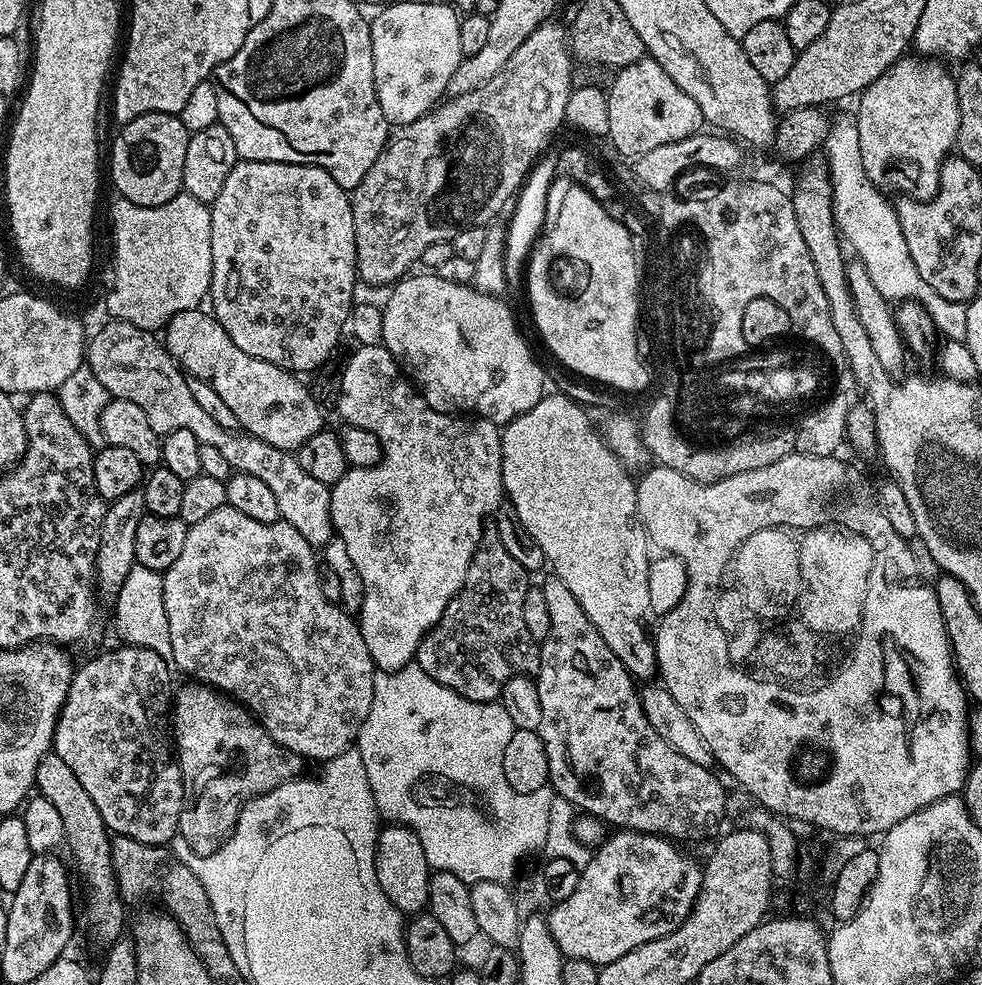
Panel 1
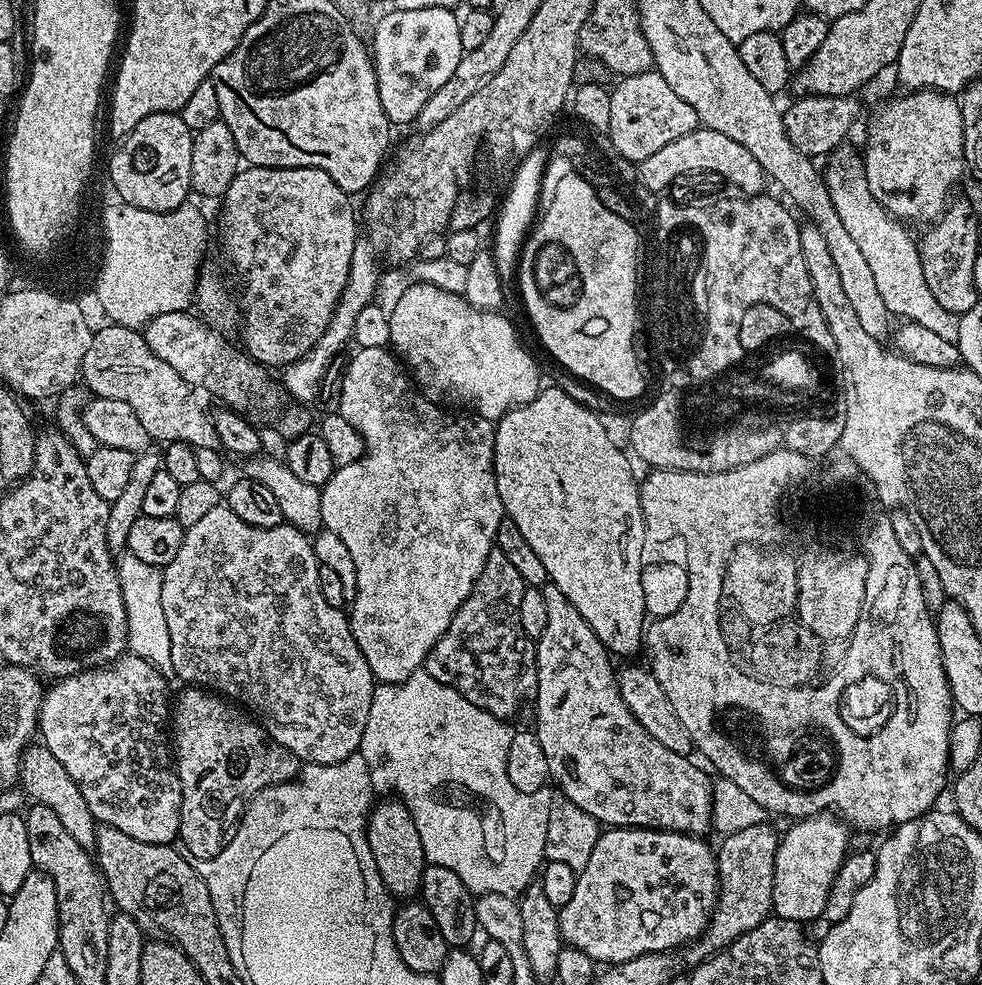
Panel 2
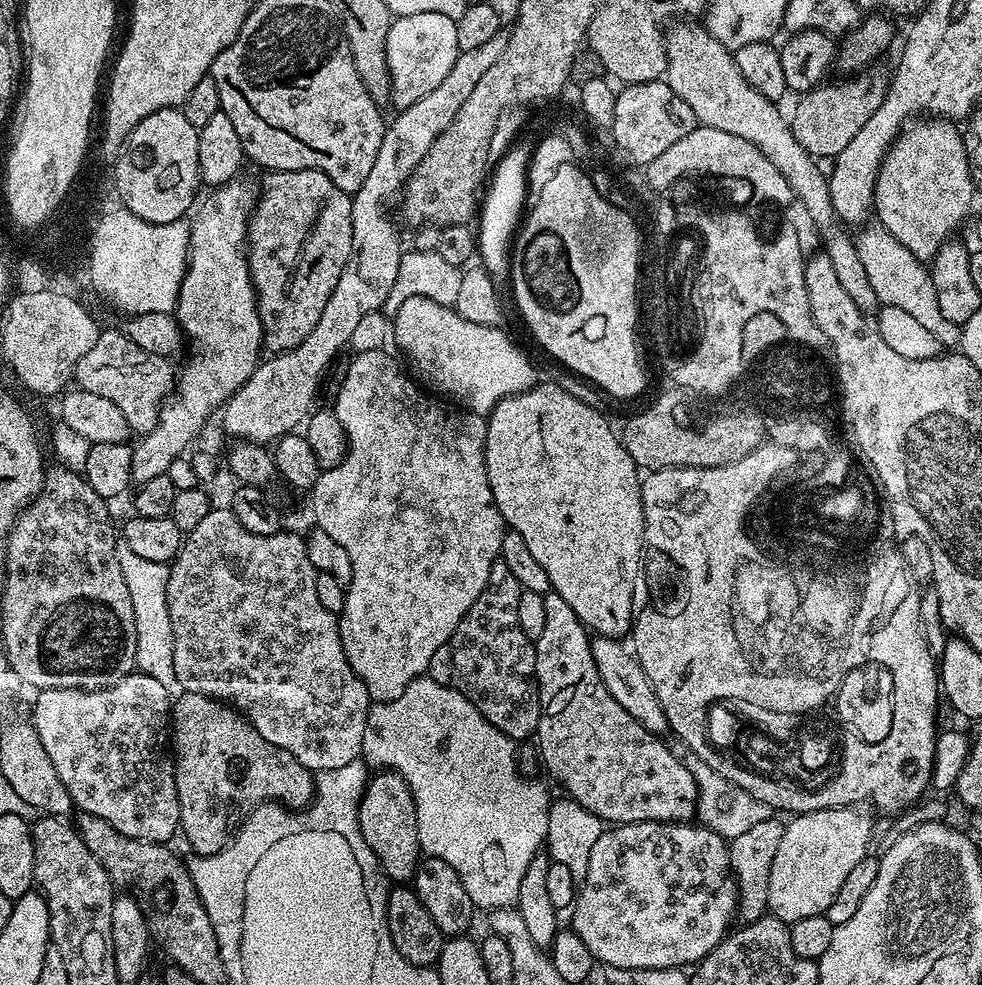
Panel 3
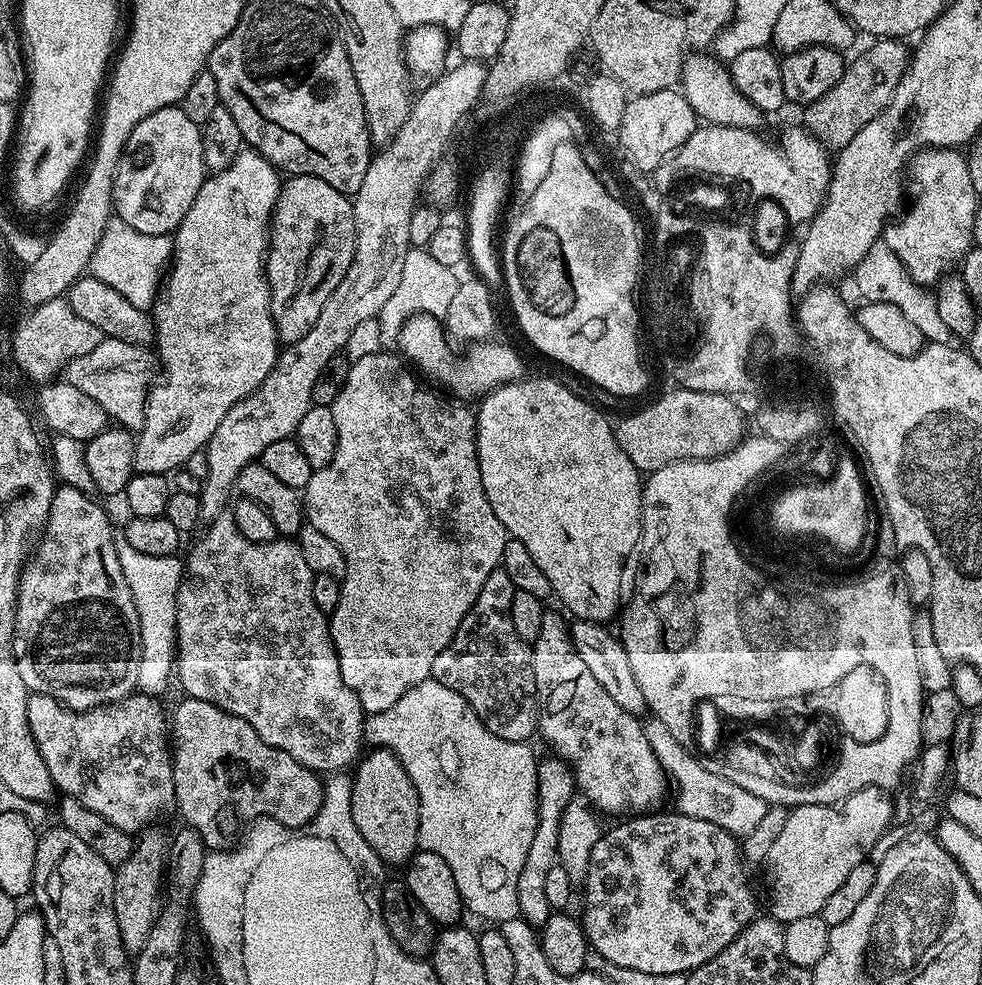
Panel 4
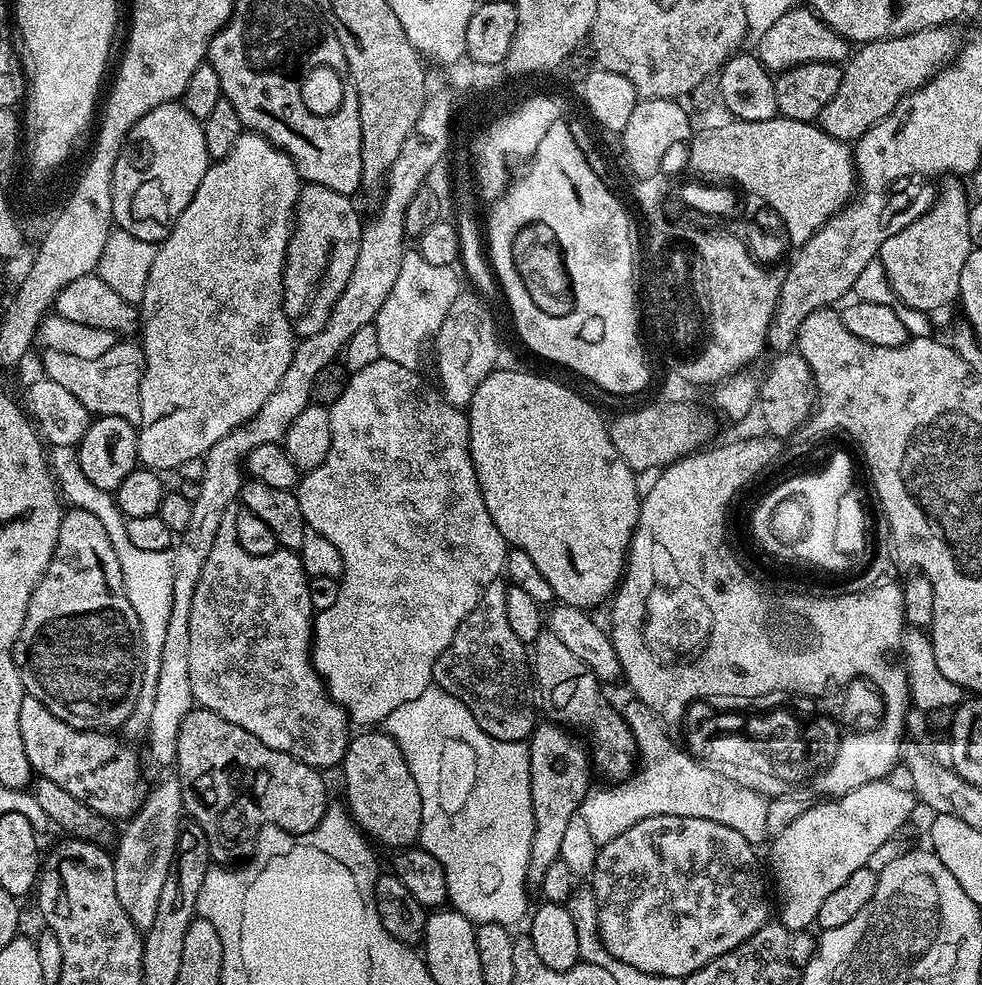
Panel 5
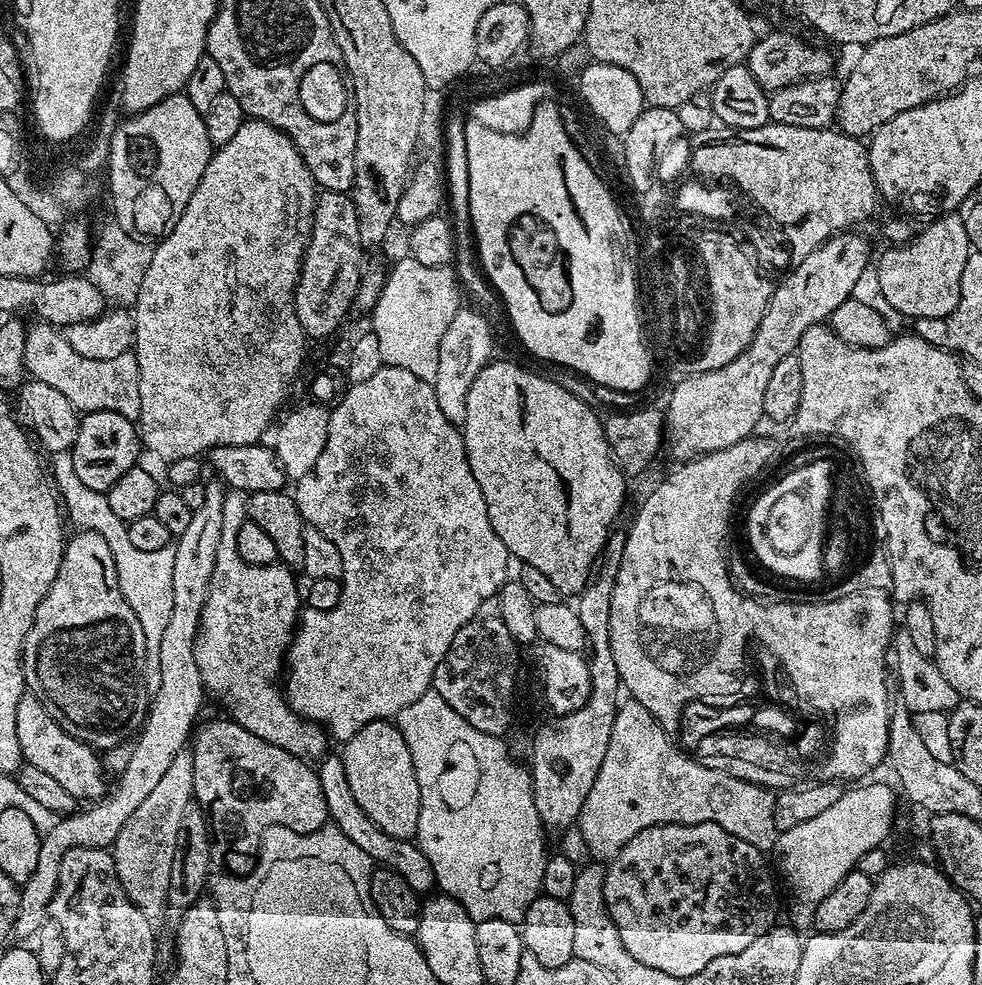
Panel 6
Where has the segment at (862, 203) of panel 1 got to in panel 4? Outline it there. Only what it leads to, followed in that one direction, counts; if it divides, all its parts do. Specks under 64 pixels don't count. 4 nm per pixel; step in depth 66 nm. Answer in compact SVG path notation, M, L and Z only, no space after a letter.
M878 242L862 258L862 262L854 270L856 276L856 288L864 295L863 299L867 302L890 302L890 306L898 306L902 314L906 314L907 320L914 322L918 330L922 330L925 341L933 344L952 344L954 337L947 328L946 322L942 322L942 317L938 315L936 297L923 284L916 284L910 278L906 266L883 242Z

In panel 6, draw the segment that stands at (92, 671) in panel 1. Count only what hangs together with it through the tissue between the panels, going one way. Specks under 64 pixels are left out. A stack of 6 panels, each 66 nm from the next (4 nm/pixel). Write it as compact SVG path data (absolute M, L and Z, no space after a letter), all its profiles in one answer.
M26 694L18 702L18 746L22 746L24 763L39 766L45 774L51 774L77 802L99 802L106 795L104 768L97 753L89 744L66 734L44 708L38 697Z

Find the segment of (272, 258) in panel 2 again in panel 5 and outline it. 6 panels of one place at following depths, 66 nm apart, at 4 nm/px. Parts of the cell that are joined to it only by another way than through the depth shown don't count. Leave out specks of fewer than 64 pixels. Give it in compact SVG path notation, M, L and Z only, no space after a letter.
M305 183L300 189L300 197L294 209L292 241L288 244L284 263L284 309L297 337L313 336L324 329L334 302L338 302L342 290L346 290L346 282L350 282L350 270L354 270L354 262L358 258L362 231L362 219L352 203L353 197L338 194L326 186Z

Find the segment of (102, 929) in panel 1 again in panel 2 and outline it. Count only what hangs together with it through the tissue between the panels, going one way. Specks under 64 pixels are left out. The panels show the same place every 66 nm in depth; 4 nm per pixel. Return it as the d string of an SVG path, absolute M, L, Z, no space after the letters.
M33 743L20 757L18 784L25 797L33 796L31 799L35 803L50 806L50 810L54 810L54 815L61 820L62 826L66 826L66 830L74 834L74 842L78 842L78 846L86 850L95 849L98 825L94 814L90 814L90 806L86 806L86 798L82 798L82 790L78 782L74 782L74 778L66 774L62 762L58 762L58 758L54 758L54 754L50 754L50 750L45 748L43 743Z

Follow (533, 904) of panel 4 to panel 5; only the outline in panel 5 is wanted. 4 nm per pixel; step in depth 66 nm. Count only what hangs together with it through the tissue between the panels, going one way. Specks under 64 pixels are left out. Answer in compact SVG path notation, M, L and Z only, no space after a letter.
M551 722L537 723L532 729L532 735L527 741L530 760L530 799L533 803L534 832L530 843L530 860L528 870L528 884L539 886L550 862L560 859L562 842L565 841L565 831L569 827L570 820L577 816L580 804L586 798L590 785L593 783L594 768L590 763L590 752L582 743L579 735L573 734L567 727Z

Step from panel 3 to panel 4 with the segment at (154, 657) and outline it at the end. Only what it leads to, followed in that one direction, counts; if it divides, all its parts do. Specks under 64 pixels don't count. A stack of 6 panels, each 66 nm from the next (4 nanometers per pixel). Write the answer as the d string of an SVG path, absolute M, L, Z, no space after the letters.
M123 534L114 538L118 550L118 562L122 565L122 574L126 574L126 586L134 598L140 623L140 661L138 662L137 689L141 693L163 697L168 682L173 681L176 663L176 599L180 581L186 575L186 564L179 555L154 558L154 554L142 554L126 542Z

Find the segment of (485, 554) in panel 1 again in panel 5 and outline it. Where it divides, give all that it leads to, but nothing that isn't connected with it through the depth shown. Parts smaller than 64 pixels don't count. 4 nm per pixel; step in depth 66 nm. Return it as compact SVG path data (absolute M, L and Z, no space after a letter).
M503 579L490 582L490 586L486 586L476 609L466 617L462 626L458 626L450 646L446 646L438 662L434 662L432 678L435 687L454 694L454 698L458 698L458 702L462 702L462 706L466 706L466 710L474 714L474 722L482 726L484 733L490 734L493 738L524 742L531 737L532 729L538 723L538 712L533 701L532 704L528 701L528 688L530 692L529 653L526 651L525 644L518 638L518 634L510 630L510 621L506 619L507 593L508 588Z

